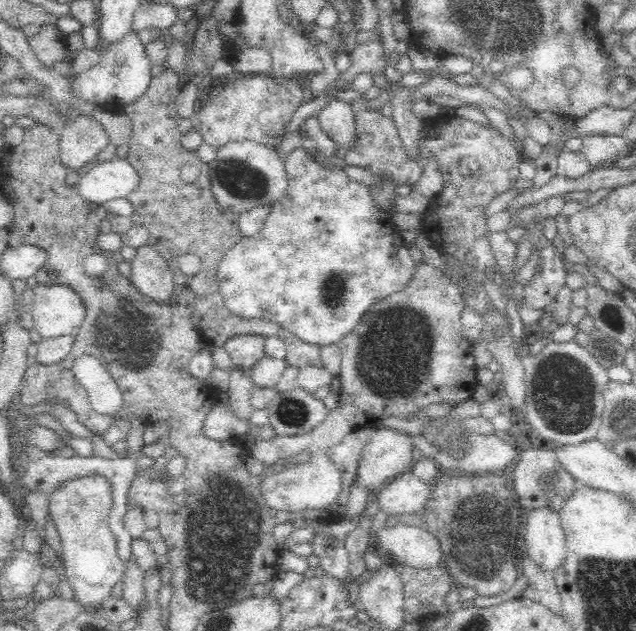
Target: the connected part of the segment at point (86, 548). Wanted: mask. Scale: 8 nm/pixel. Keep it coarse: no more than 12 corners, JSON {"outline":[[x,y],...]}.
{"outline":[[103,476],[48,498],[65,593],[93,612],[126,572]]}

